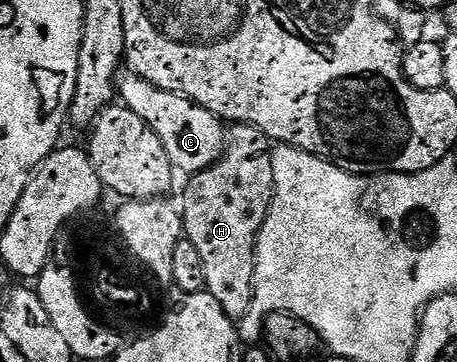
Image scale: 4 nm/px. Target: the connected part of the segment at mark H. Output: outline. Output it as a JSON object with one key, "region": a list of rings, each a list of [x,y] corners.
{"region":[[[237,123],[229,126],[226,134],[226,152],[219,161],[212,167],[208,167],[204,171],[193,174],[189,178],[190,181],[186,185],[186,190],[182,193],[182,201],[180,200],[180,212],[182,214],[182,228],[184,230],[185,240],[192,243],[192,247],[196,247],[196,251],[200,251],[200,259],[204,259],[204,279],[206,280],[205,292],[212,295],[212,299],[216,299],[216,303],[220,303],[220,307],[224,307],[224,311],[236,323],[241,322],[242,318],[248,315],[248,311],[252,307],[252,299],[254,298],[254,268],[256,267],[256,247],[258,246],[258,236],[266,222],[266,216],[270,213],[272,207],[272,199],[274,198],[274,176],[272,175],[272,142],[268,135],[264,135],[264,131],[260,131],[260,127],[252,127],[251,125],[240,125]]]}

